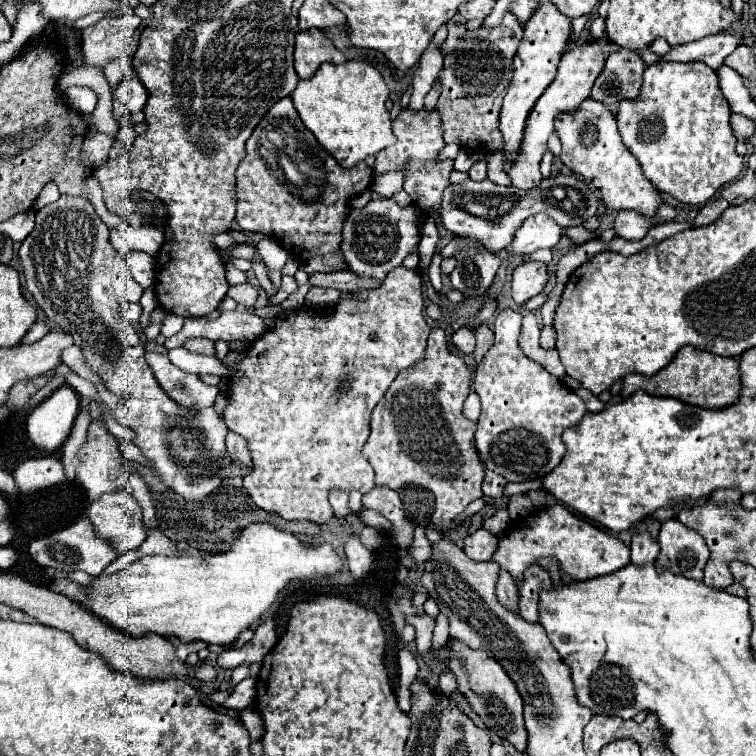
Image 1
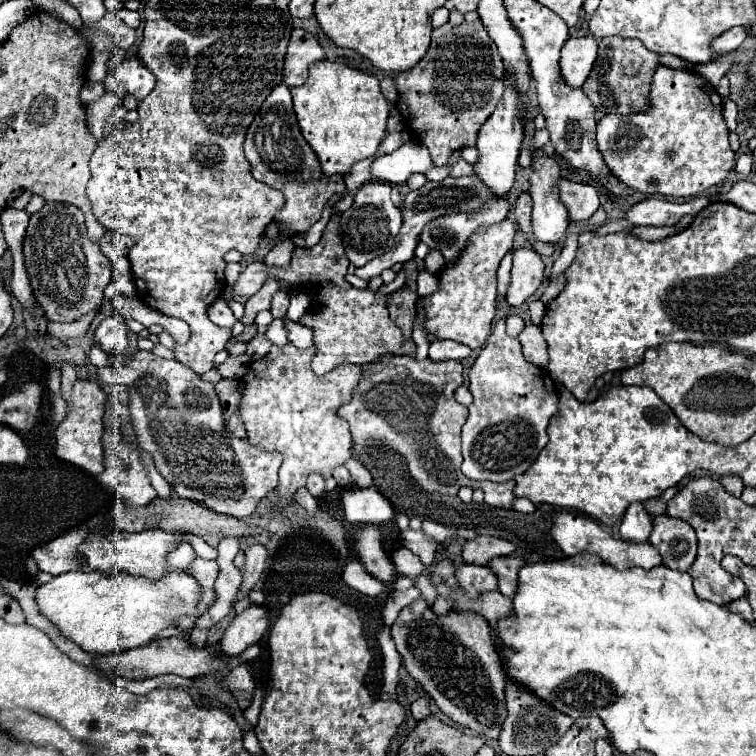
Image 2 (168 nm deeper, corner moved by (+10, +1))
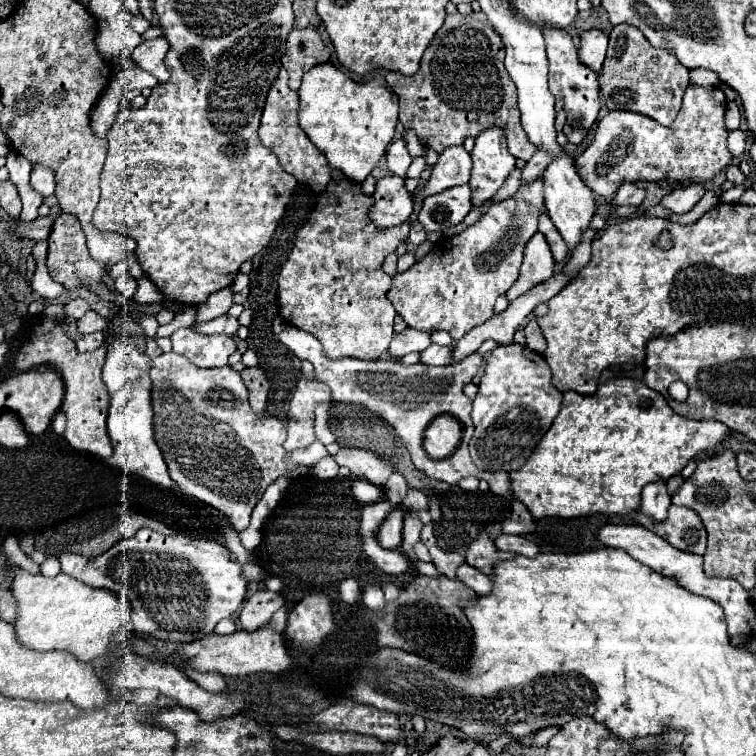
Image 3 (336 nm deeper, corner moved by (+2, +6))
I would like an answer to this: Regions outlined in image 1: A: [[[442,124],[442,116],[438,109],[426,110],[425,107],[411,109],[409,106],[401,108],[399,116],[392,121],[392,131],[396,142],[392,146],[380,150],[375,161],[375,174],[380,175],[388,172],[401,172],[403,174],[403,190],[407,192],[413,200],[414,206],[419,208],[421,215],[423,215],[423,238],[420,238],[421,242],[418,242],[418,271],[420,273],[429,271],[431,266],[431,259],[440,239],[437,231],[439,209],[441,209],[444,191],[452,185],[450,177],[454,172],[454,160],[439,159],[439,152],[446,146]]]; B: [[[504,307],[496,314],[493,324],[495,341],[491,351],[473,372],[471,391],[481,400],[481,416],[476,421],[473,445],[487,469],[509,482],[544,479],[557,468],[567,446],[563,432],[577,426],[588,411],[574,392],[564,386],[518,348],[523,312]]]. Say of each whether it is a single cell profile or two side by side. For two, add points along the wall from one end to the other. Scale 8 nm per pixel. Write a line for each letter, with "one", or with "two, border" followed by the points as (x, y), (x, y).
A: one
B: one

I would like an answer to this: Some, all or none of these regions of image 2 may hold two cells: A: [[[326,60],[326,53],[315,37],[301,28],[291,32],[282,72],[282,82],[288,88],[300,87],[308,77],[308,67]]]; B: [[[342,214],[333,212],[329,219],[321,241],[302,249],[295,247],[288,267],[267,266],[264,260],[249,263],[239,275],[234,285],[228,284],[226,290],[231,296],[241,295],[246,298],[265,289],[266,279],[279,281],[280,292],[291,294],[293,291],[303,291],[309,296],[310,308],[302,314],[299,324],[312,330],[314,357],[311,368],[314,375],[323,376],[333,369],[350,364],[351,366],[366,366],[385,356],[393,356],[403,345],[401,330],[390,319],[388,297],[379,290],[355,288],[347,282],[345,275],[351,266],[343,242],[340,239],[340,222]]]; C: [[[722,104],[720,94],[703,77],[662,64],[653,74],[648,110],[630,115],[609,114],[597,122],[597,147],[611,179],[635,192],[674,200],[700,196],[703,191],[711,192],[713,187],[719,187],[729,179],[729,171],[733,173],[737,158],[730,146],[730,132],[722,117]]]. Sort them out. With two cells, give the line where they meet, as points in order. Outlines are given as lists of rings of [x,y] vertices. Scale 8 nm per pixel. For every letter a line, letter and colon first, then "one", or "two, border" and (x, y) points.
A: one
B: one
C: one

